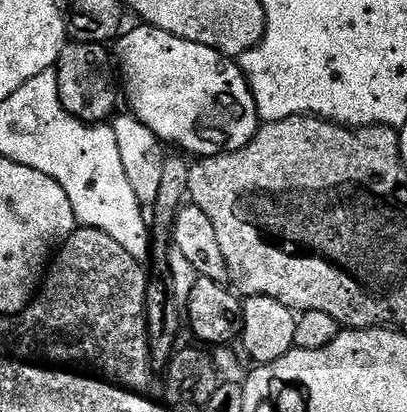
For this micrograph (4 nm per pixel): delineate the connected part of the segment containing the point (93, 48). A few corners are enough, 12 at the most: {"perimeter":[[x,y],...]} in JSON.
{"perimeter":[[73,40],[55,67],[64,110],[89,125],[117,110],[102,43]]}

